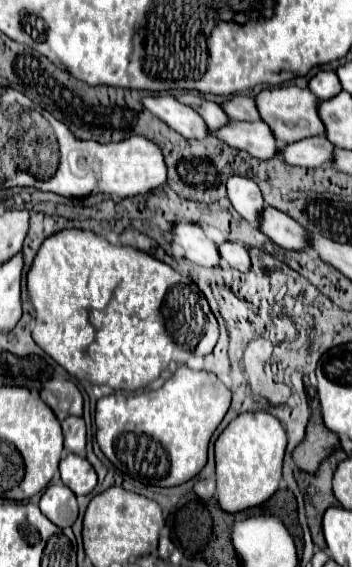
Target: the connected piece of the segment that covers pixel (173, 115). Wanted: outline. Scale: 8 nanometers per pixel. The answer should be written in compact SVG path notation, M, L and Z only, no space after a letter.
M172 95L144 97L142 105L186 139L202 139L208 135L204 119L194 109L178 103Z

